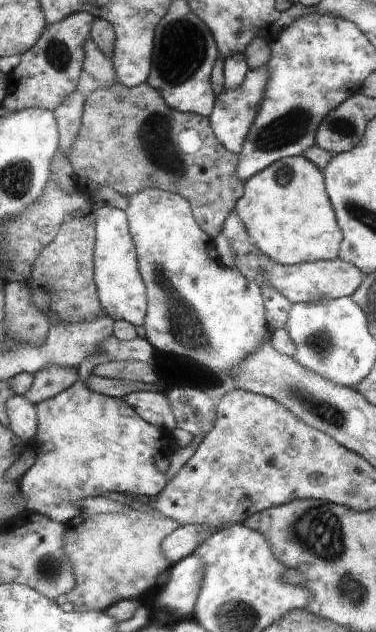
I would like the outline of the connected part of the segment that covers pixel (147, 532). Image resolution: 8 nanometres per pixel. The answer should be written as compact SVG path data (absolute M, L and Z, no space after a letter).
M138 505L123 513L86 516L80 512L65 524L65 551L75 570L76 586L57 601L61 605L71 602L75 610L102 611L116 601L142 600L148 592L155 592L160 573L174 567L163 551L163 542L180 525L156 509L139 510Z

